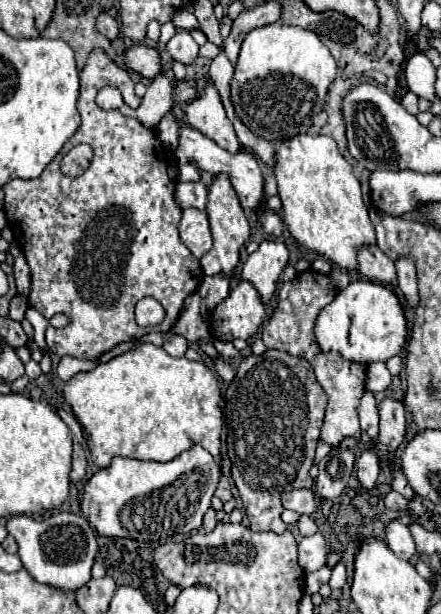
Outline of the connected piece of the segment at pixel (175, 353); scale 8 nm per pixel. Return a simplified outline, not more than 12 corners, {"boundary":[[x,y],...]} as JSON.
{"boundary":[[182,335],[164,341],[164,351],[172,357],[184,357],[188,341]]}

